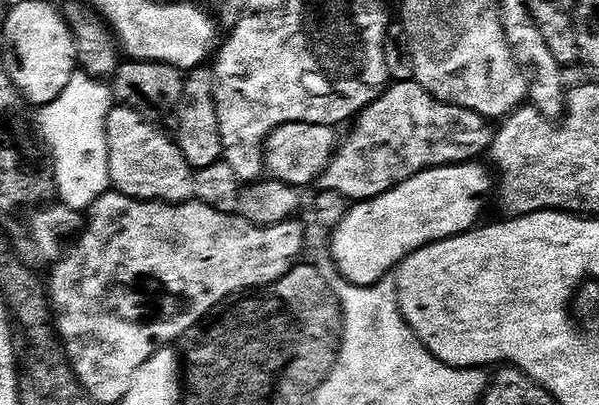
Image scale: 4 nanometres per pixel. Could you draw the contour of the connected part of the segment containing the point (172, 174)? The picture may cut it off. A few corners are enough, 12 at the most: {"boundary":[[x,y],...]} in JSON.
{"boundary":[[121,104],[108,116],[117,193],[189,202],[196,173],[177,141]]}

